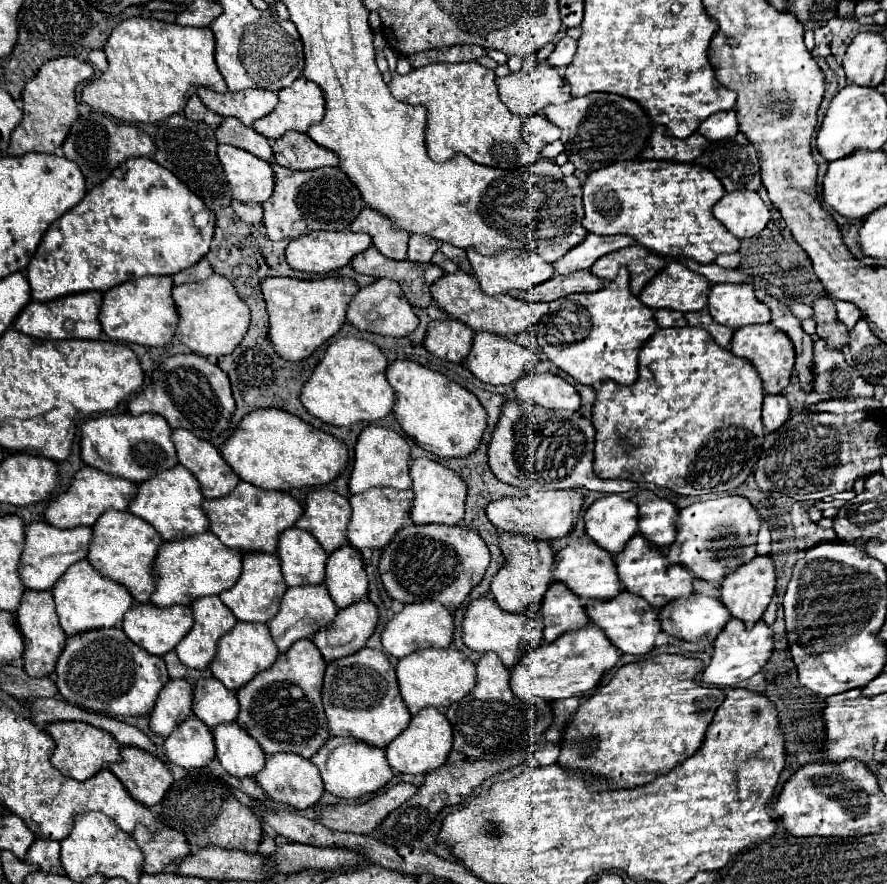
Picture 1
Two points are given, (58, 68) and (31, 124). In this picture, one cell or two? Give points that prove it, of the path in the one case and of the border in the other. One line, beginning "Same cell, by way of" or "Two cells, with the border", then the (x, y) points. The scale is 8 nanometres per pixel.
Same cell, by way of (53, 63), (44, 89), (48, 108)

